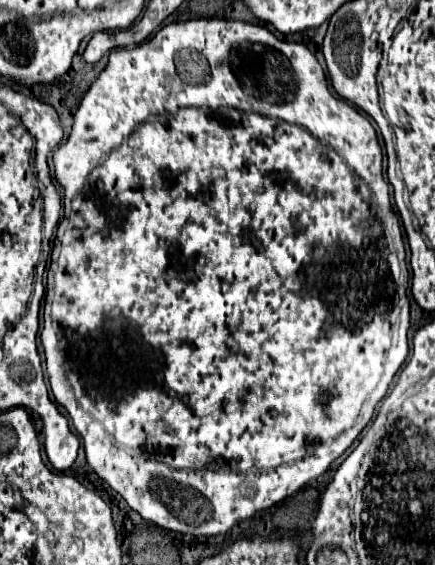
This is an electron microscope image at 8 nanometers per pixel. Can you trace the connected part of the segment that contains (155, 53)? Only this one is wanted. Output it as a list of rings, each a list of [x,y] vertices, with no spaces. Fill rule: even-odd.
[[[197,18],[197,20],[187,20],[187,22],[173,22],[173,24],[163,26],[151,40],[147,40],[141,46],[135,46],[129,50],[113,50],[109,56],[107,68],[91,84],[91,88],[83,96],[79,110],[75,112],[73,118],[75,118],[75,122],[73,122],[73,130],[71,130],[67,142],[63,142],[53,152],[55,178],[65,190],[65,196],[63,196],[64,216],[69,215],[69,226],[61,238],[61,254],[59,254],[59,262],[57,262],[59,268],[55,272],[55,294],[53,294],[51,312],[49,312],[49,316],[45,316],[44,327],[40,332],[40,340],[46,357],[46,372],[49,374],[49,382],[51,382],[51,392],[55,396],[55,400],[67,410],[77,434],[83,438],[87,464],[95,470],[95,474],[101,480],[105,480],[117,494],[121,494],[125,498],[125,502],[135,512],[139,512],[147,522],[153,522],[153,524],[165,528],[165,530],[171,530],[171,532],[191,534],[191,536],[225,534],[237,522],[249,520],[257,512],[275,506],[277,502],[281,502],[287,496],[301,490],[309,480],[321,476],[329,468],[329,464],[341,456],[351,446],[351,442],[355,441],[363,428],[367,426],[367,422],[373,416],[373,410],[379,401],[385,397],[395,372],[399,370],[399,366],[403,364],[403,360],[409,354],[407,330],[401,328],[401,316],[393,318],[393,328],[391,328],[393,310],[395,308],[403,310],[403,306],[407,304],[409,272],[407,272],[405,262],[406,255],[405,248],[403,248],[400,219],[391,206],[389,184],[383,180],[383,168],[381,168],[383,154],[381,154],[381,146],[377,142],[375,128],[361,110],[357,110],[355,106],[351,106],[349,102],[345,102],[343,98],[339,98],[331,90],[325,70],[321,68],[321,64],[309,52],[307,46],[297,44],[297,42],[285,42],[285,40],[277,38],[273,32],[269,32],[267,28],[257,26],[257,24],[249,24],[249,22],[241,22],[241,20],[217,20],[217,18]],[[181,48],[185,48],[185,50],[189,48],[189,82],[195,80],[195,84],[191,84],[191,86],[187,84],[187,80],[181,78],[177,64],[175,64],[175,56],[177,56],[177,52],[181,52]],[[237,74],[253,74],[253,82],[257,82],[257,84],[263,82],[263,86],[267,86],[267,82],[271,82],[271,96],[263,98],[263,96],[248,94],[240,84]]]

